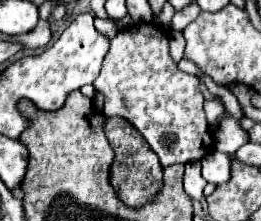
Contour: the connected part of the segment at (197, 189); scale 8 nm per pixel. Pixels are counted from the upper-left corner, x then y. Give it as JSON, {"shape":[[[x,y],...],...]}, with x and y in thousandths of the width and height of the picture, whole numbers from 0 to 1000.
{"shape":[[[770,733],[716,738],[701,796],[701,846],[720,887],[770,914],[785,896],[778,860],[789,837],[793,824],[770,792]]]}

